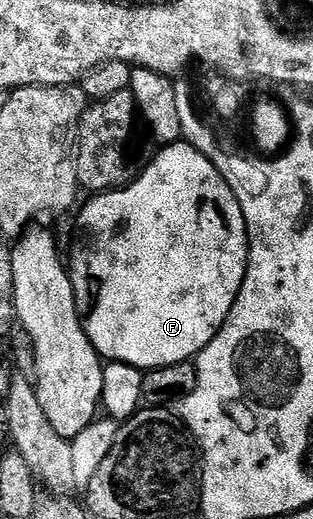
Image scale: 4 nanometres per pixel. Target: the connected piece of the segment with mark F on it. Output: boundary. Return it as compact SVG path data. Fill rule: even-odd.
M183 139L177 141L175 145L163 146L159 152L160 154L145 167L144 174L136 182L133 180L119 189L88 199L92 201L86 202L84 210L80 213L80 238L76 241L76 250L72 253L72 261L70 257L70 272L78 315L84 322L84 330L90 343L105 362L120 362L132 365L141 371L170 367L174 363L192 361L199 357L203 349L214 339L214 335L218 335L218 331L224 326L224 320L230 315L230 311L234 307L234 299L242 287L248 266L246 219L242 215L242 207L238 203L234 191L228 186L226 179L218 171L218 167L214 167L214 163L210 163L210 159L206 159L206 155L202 155L202 151L198 151Z

